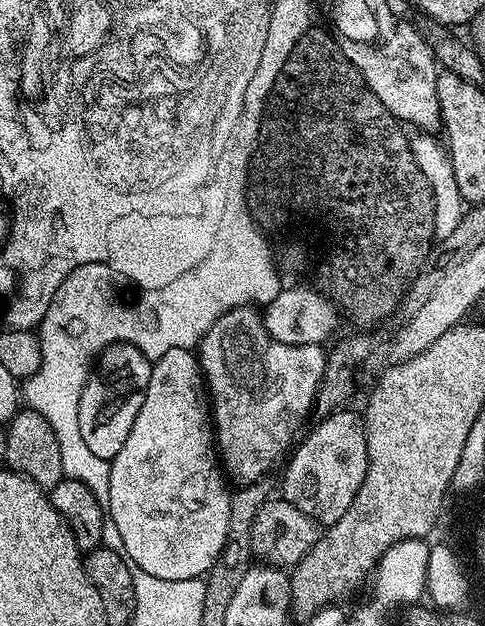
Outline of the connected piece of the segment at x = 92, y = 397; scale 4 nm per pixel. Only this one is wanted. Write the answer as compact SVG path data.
M116 343L104 349L94 362L91 374L87 376L85 387L81 391L81 403L77 407L77 427L81 427L81 435L85 444L97 459L111 462L125 447L125 439L129 439L129 431L133 431L133 419L137 419L137 411L141 411L141 403L145 403L145 391L149 387L149 375L152 362L137 347L126 343Z

